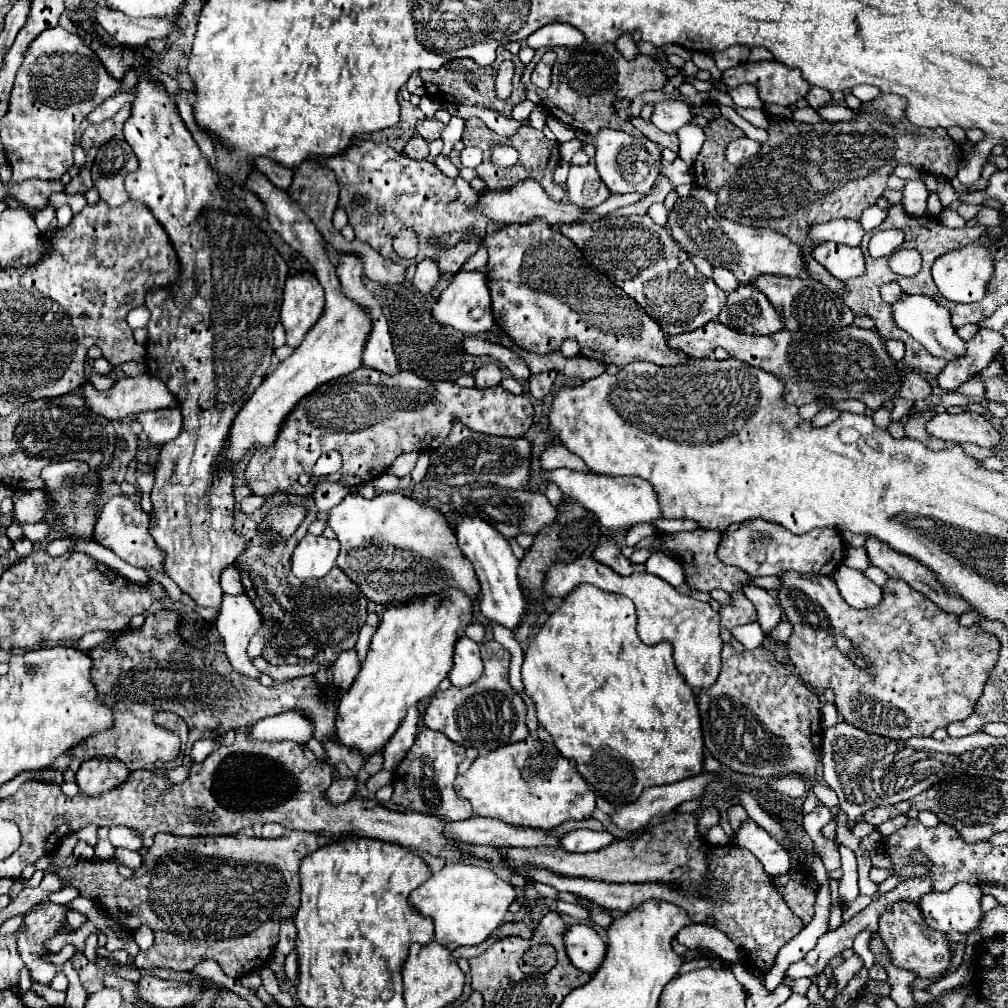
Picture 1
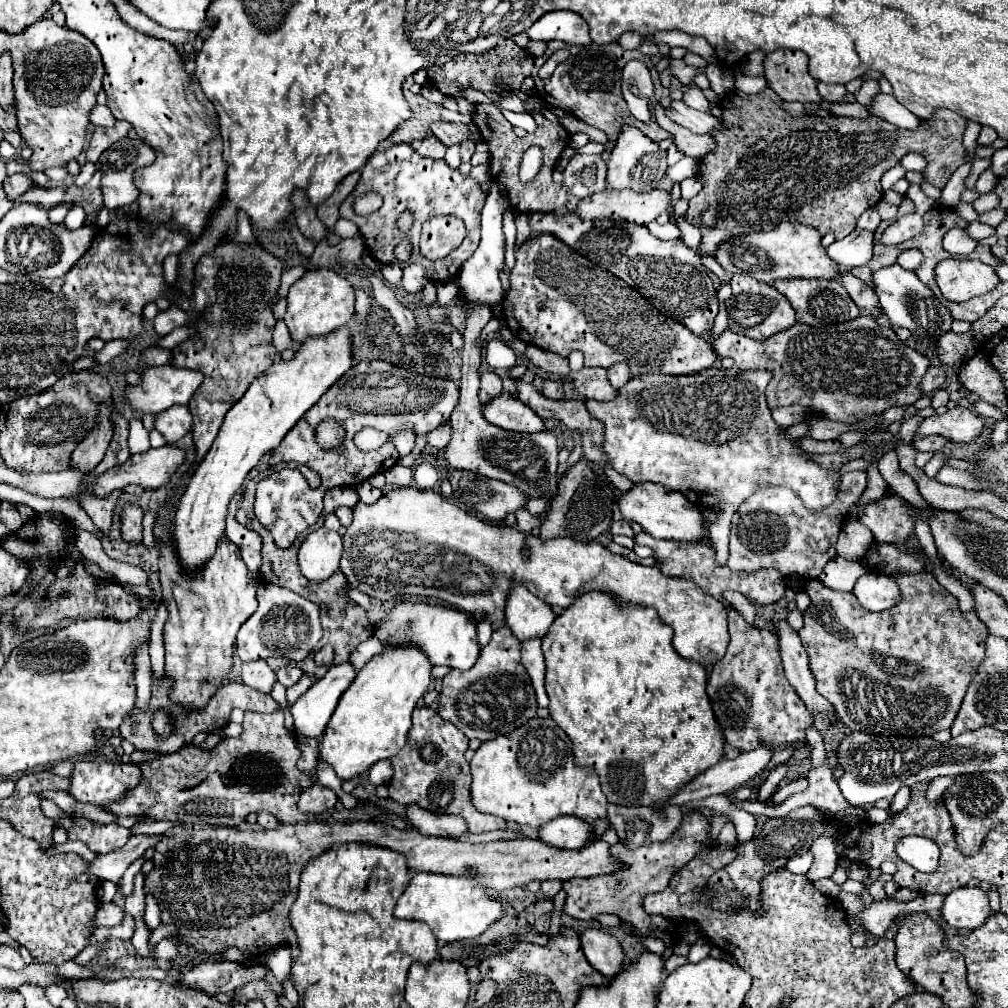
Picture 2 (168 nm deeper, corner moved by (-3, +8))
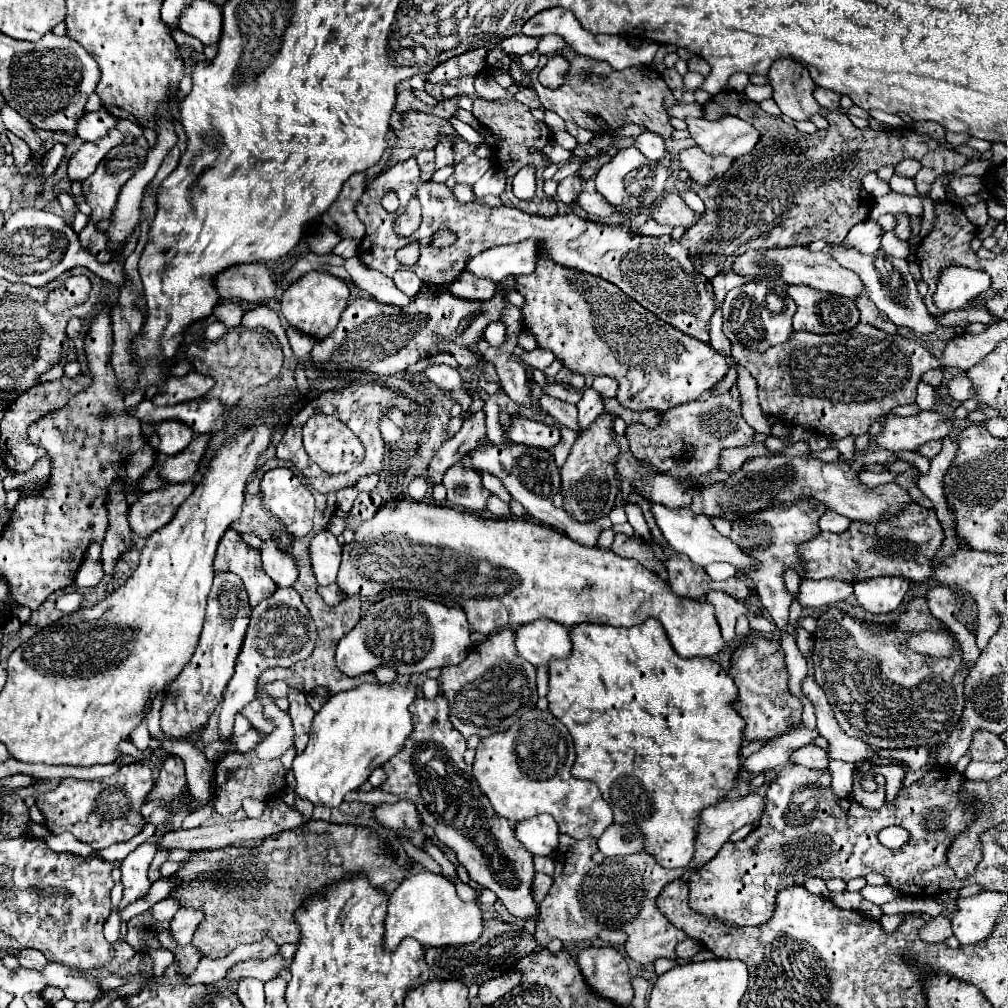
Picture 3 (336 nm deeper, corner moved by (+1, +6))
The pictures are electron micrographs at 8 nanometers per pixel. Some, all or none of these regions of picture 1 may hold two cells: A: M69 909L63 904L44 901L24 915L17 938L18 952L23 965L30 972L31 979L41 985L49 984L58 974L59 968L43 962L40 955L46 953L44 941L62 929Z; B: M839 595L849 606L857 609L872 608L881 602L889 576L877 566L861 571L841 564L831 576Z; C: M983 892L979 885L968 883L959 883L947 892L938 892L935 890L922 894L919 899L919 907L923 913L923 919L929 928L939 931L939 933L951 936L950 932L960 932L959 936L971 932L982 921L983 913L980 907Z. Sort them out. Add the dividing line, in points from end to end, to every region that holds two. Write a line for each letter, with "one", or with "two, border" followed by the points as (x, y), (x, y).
A: one
B: two, border (864, 571), (872, 581), (883, 589)
C: one

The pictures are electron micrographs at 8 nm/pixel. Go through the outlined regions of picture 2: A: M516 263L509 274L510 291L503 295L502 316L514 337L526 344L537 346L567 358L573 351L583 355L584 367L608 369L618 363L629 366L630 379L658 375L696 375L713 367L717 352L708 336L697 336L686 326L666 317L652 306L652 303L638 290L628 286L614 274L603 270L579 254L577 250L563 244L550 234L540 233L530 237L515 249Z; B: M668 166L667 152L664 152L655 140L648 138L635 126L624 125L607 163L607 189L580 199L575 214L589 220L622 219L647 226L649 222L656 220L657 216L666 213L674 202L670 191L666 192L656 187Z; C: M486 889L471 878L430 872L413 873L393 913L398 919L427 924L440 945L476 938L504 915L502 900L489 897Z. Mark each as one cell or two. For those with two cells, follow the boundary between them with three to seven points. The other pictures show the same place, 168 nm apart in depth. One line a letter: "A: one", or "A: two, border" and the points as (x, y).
A: one
B: two, border (607, 188), (628, 188), (635, 192), (646, 192), (656, 188)
C: one

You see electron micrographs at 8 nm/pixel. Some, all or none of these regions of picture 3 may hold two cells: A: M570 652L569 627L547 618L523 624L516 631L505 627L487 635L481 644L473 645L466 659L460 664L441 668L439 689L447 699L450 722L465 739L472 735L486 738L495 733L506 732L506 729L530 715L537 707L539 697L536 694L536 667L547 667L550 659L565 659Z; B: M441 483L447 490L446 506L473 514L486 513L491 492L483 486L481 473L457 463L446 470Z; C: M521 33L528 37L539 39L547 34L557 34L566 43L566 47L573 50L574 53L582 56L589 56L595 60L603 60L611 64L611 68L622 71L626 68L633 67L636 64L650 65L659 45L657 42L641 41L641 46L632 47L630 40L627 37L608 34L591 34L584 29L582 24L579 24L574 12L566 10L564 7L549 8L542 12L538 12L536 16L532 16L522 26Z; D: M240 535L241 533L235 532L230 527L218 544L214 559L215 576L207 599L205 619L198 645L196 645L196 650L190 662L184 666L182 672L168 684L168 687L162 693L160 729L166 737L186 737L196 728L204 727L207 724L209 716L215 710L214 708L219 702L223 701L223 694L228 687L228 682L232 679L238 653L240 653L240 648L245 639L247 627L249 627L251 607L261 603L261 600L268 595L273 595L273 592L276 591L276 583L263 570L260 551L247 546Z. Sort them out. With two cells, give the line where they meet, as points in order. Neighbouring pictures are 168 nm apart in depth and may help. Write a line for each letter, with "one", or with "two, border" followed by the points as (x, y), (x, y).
A: two, border (515, 631), (514, 647), (517, 653), (535, 667)
B: one
C: one
D: two, border (215, 573), (227, 570), (236, 574), (241, 579), (251, 606)

